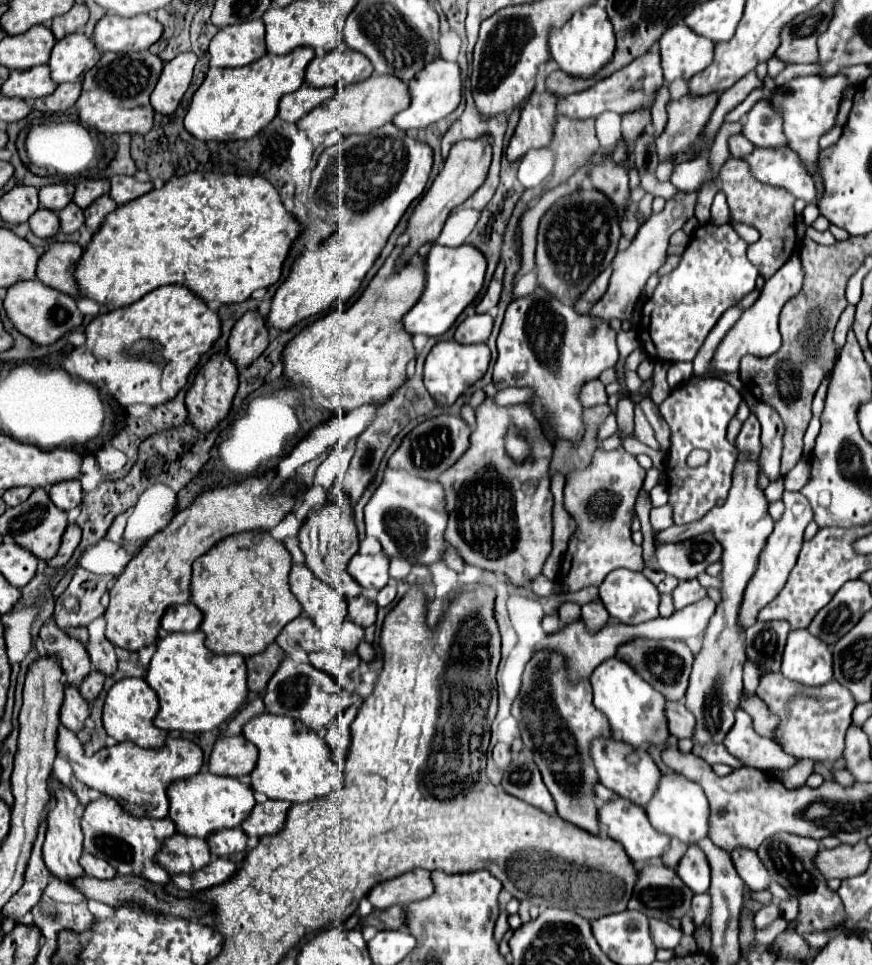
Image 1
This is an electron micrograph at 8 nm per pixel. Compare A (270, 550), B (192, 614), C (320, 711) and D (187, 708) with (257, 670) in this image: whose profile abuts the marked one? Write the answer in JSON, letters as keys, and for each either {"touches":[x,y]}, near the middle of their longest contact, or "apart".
{"A":{"touches":[260,652]},"B":"apart","C":{"touches":[271,676]},"D":{"touches":[246,676]}}

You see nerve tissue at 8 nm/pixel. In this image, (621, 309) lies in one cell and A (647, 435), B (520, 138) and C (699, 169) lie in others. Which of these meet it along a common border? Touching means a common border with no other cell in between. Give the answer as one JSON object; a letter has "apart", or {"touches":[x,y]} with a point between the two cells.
{"A":"apart","B":"apart","C":{"touches":[688,191]}}

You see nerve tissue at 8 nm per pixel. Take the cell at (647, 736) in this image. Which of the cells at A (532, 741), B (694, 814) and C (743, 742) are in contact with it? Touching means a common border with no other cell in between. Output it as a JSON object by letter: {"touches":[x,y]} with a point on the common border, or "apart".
{"A":{"touches":[597,708]},"B":"apart","C":"apart"}

